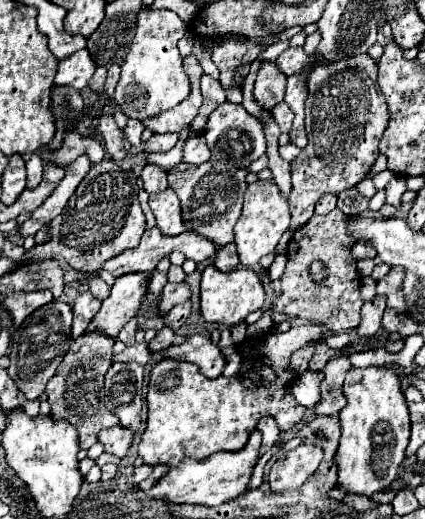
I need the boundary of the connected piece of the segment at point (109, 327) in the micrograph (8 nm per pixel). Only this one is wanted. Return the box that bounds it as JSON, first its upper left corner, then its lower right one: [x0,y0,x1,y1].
[88,274,146,338]

